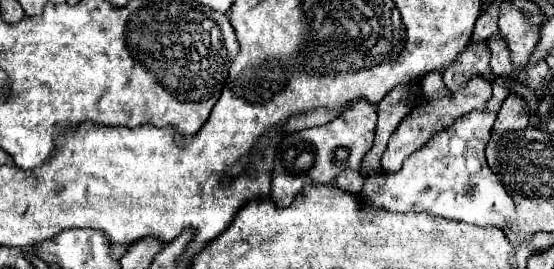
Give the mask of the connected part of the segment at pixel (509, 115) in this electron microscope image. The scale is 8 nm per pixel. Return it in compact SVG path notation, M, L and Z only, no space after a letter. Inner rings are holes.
M508 95L496 115L492 131L498 131L498 133L520 131L520 129L526 129L526 125L528 125L528 105L520 101L518 95Z

